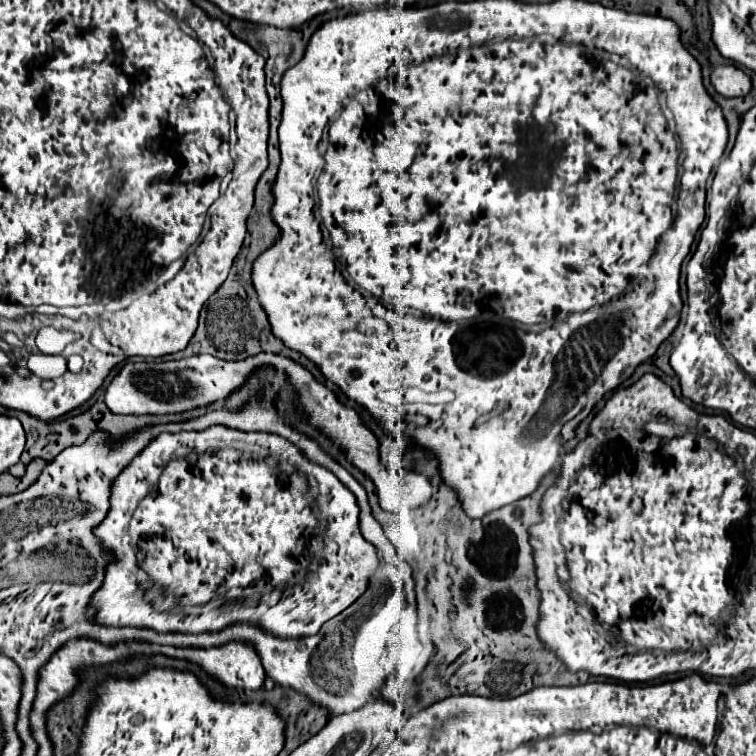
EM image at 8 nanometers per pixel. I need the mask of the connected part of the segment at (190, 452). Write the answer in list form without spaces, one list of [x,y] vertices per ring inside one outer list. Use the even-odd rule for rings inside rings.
[[[219,424],[209,426],[207,430],[201,430],[201,432],[177,432],[177,434],[163,432],[155,436],[145,446],[145,450],[119,472],[119,476],[111,484],[109,504],[111,506],[109,506],[105,520],[93,530],[93,534],[99,540],[101,552],[109,554],[111,560],[105,566],[105,578],[103,578],[101,588],[91,598],[91,606],[95,608],[95,622],[103,626],[103,630],[99,630],[99,634],[95,634],[93,640],[103,642],[107,646],[113,646],[115,642],[137,640],[137,642],[149,642],[149,644],[175,646],[175,648],[219,648],[237,640],[237,638],[231,638],[231,634],[219,632],[235,622],[251,622],[253,626],[259,626],[261,630],[277,638],[285,638],[285,640],[313,636],[323,628],[325,622],[341,614],[367,590],[371,574],[377,572],[383,564],[379,558],[379,550],[375,550],[375,546],[367,542],[359,530],[359,507],[354,494],[332,472],[311,462],[295,444],[269,432],[241,432],[241,430],[219,426]],[[157,594],[163,594],[163,598],[173,598],[175,602],[167,606],[159,604],[159,600],[163,598],[159,598]],[[121,626],[149,628],[149,630],[139,630],[139,638],[133,638],[131,628],[121,628]]]

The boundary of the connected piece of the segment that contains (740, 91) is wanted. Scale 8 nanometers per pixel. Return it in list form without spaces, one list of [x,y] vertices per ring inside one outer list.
[[[717,66],[717,68],[713,68],[711,84],[725,98],[745,96],[751,90],[749,76],[745,76],[745,72],[735,68],[735,66]]]

